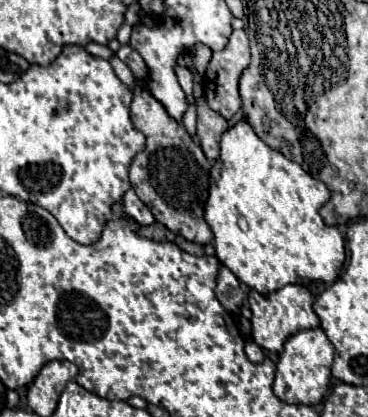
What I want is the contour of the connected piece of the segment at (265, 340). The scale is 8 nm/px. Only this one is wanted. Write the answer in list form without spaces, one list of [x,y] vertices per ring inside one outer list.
[[[286,285],[268,297],[250,291],[250,309],[252,309],[252,339],[270,353],[282,353],[284,343],[304,329],[316,329],[320,325],[316,313],[312,311],[312,295],[302,285]]]

